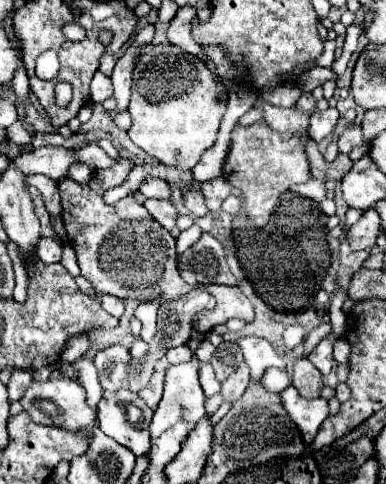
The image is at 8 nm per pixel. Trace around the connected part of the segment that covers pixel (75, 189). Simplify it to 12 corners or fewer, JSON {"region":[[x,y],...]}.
{"region":[[130,159],[58,183],[96,293],[178,299],[176,241],[134,195]]}

